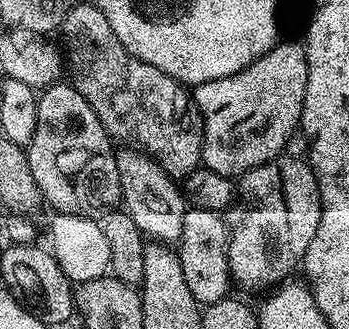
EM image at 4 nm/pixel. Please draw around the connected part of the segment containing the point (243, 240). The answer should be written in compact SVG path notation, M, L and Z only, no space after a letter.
M280 157L271 159L265 165L246 171L237 183L240 196L247 199L263 199L260 207L247 207L232 222L227 240L227 256L231 266L231 277L236 284L243 287L272 288L288 278L294 267L300 266L303 254L309 249L309 241L313 241L313 233L317 233L319 224L319 181L311 170L310 162L299 157Z

